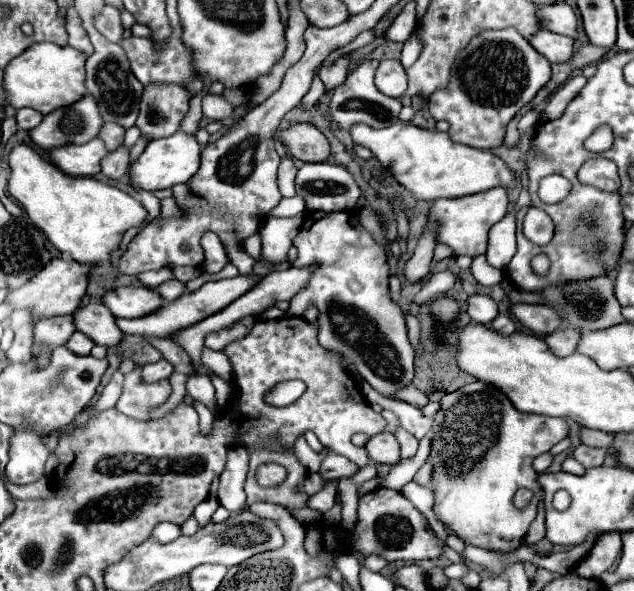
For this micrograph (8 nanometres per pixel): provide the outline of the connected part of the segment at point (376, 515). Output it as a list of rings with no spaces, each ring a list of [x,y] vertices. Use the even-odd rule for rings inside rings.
[[[377,488],[361,496],[359,522],[353,532],[351,550],[359,550],[365,556],[381,554],[385,560],[423,560],[429,554],[443,554],[445,544],[431,532],[427,518],[397,490]]]

